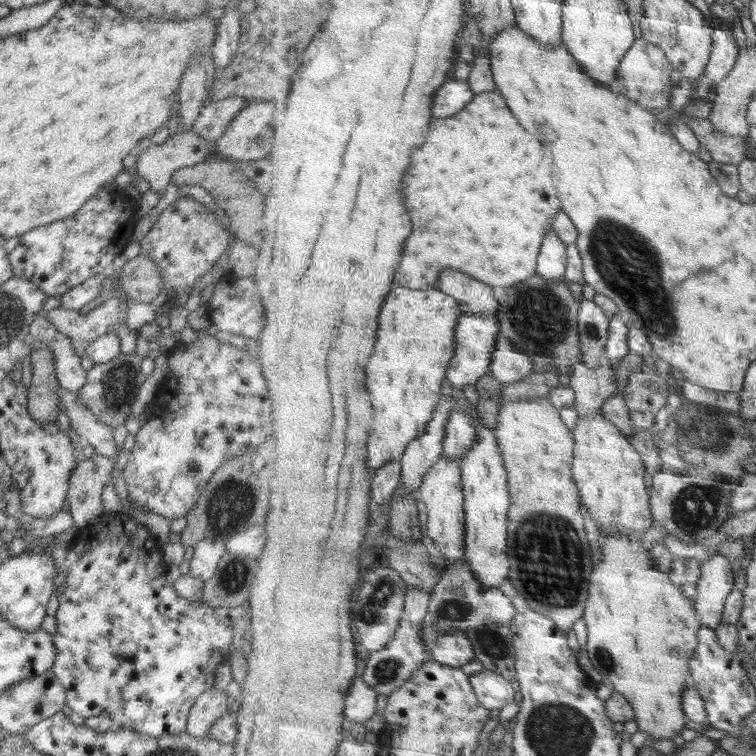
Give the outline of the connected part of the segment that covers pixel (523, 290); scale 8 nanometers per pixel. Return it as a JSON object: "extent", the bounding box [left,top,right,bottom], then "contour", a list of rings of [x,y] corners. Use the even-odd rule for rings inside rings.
{"extent":[498,276,584,378],"contour":[[[534,276],[524,283],[518,283],[514,287],[505,289],[506,295],[501,299],[501,308],[498,312],[500,318],[501,334],[506,335],[514,343],[514,346],[522,352],[526,352],[535,362],[537,378],[549,370],[558,370],[559,374],[574,374],[574,366],[584,363],[584,349],[582,349],[582,337],[580,337],[580,312],[583,302],[574,296],[572,287],[567,278],[561,282],[549,282],[544,276]]]}

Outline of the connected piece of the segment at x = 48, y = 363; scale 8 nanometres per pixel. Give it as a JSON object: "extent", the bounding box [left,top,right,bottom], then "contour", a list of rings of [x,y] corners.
{"extent":[27,345,58,424],"contour":[[[39,345],[37,351],[30,352],[32,379],[27,389],[27,410],[30,416],[42,424],[57,423],[58,417],[58,389],[56,366],[52,352]]]}

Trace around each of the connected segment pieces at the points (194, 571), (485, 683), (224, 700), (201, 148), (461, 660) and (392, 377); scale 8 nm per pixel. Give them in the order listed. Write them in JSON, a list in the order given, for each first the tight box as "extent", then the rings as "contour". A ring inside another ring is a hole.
[{"extent":[187,540,227,581],"contour":[[[200,540],[194,547],[187,574],[201,581],[208,580],[227,554],[227,540]]]},{"extent":[471,670,516,711],"contour":[[[483,670],[471,676],[480,702],[495,711],[516,702],[516,688],[512,681],[493,670]]]},{"extent":[185,688,231,737],"contour":[[[208,688],[190,709],[185,732],[194,737],[208,737],[212,726],[228,713],[230,702],[231,698],[225,691]]]},{"extent":[136,130,214,194],"contour":[[[192,130],[176,133],[175,136],[169,137],[162,144],[152,144],[146,149],[137,149],[136,170],[139,176],[142,176],[155,192],[164,194],[166,186],[172,179],[174,170],[185,166],[194,166],[200,161],[209,160],[214,154],[213,147],[210,142],[204,141],[198,137]]]},{"extent":[433,630,477,668],"contour":[[[460,630],[439,638],[433,650],[434,659],[456,668],[477,660],[475,644],[468,631]]]},{"extent":[366,288,464,474],"contour":[[[396,288],[392,296],[388,296],[380,317],[380,340],[376,346],[376,354],[372,356],[372,360],[368,360],[366,368],[368,390],[376,406],[376,424],[373,424],[374,430],[370,436],[370,459],[368,459],[368,467],[372,474],[378,472],[388,462],[402,460],[410,443],[428,432],[428,426],[434,420],[434,414],[444,398],[442,388],[452,366],[452,359],[456,355],[458,344],[456,331],[460,317],[464,314],[459,300],[439,288],[430,290]]]}]

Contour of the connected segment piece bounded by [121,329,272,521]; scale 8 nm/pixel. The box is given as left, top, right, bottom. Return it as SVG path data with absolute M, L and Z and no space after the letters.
M198 330L199 335L195 342L182 342L179 340L167 353L170 371L166 380L159 386L156 397L150 404L151 416L148 420L141 422L141 428L135 435L135 443L130 452L128 452L128 460L126 468L122 470L121 477L127 485L127 492L131 499L135 499L141 506L147 506L148 509L160 516L164 516L171 521L174 518L186 516L189 511L195 508L205 485L212 478L214 472L221 468L224 461L228 461L230 456L240 457L244 452L253 452L262 455L266 440L271 434L271 400L270 393L266 384L266 377L262 375L260 368L259 356L253 347L240 349L230 345L230 343L222 343L214 336L210 335L207 330Z

